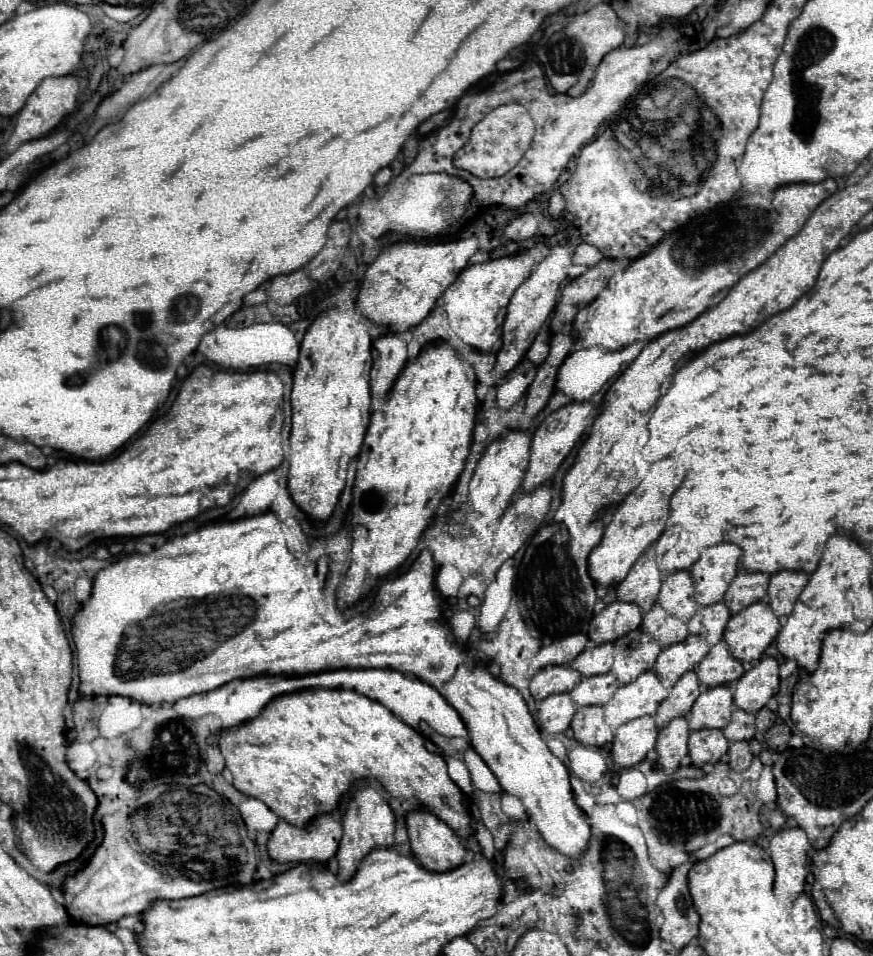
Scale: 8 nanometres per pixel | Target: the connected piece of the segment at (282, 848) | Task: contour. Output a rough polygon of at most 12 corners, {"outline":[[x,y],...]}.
{"outline":[[333,812],[307,828],[279,820],[267,850],[279,862],[325,862],[343,828]]}

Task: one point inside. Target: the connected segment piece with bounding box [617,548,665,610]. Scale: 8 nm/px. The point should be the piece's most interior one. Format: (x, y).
(642, 584)

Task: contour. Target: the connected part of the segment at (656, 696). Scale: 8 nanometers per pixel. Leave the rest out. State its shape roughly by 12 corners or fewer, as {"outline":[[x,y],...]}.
{"outline":[[655,670],[621,684],[605,704],[611,728],[655,714],[669,686]]}

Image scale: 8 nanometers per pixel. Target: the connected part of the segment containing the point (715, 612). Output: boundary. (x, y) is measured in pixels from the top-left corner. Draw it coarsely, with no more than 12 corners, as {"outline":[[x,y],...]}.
{"outline":[[725,602],[701,606],[689,630],[709,644],[723,638],[731,610]]}

